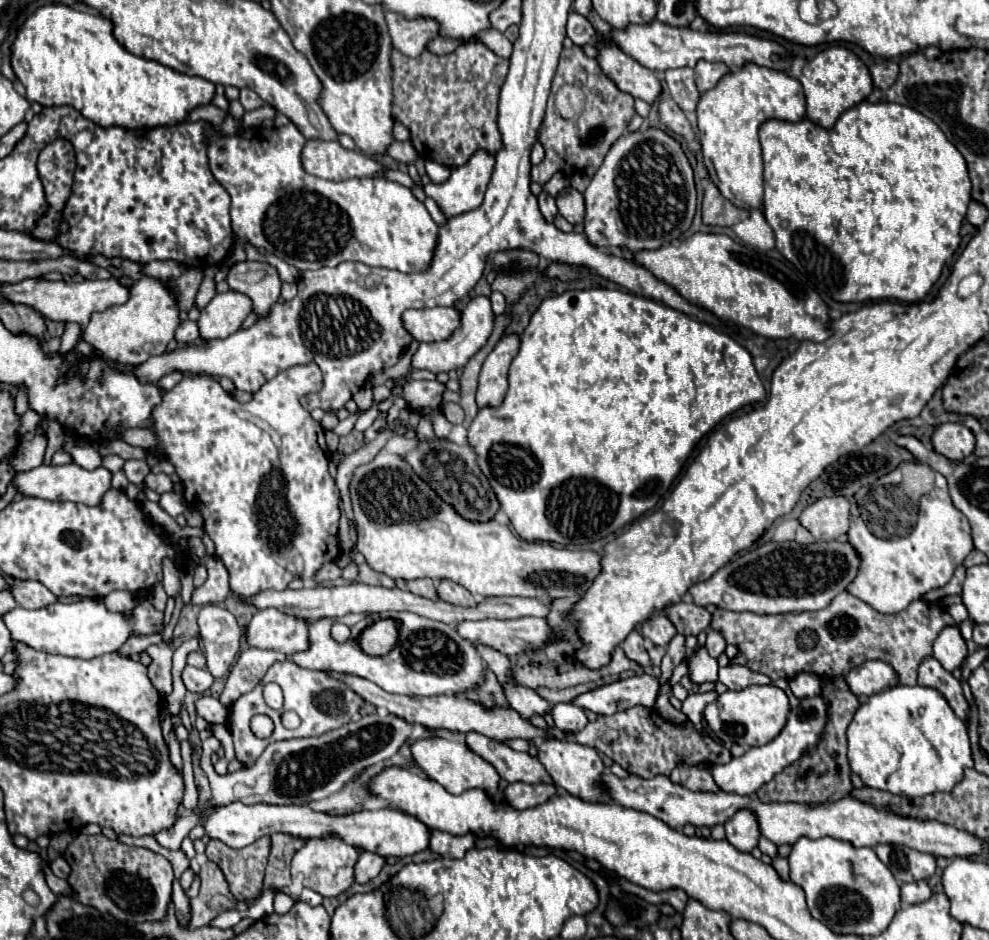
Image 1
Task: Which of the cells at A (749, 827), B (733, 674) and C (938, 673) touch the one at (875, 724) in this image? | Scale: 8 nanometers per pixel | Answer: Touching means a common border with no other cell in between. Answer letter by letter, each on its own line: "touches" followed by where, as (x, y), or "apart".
A: apart
B: apart
C: touches (944, 699)

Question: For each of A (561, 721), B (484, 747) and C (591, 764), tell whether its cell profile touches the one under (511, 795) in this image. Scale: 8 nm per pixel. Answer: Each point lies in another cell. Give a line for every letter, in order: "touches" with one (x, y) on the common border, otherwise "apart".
A: apart
B: touches (530, 783)
C: touches (557, 786)

